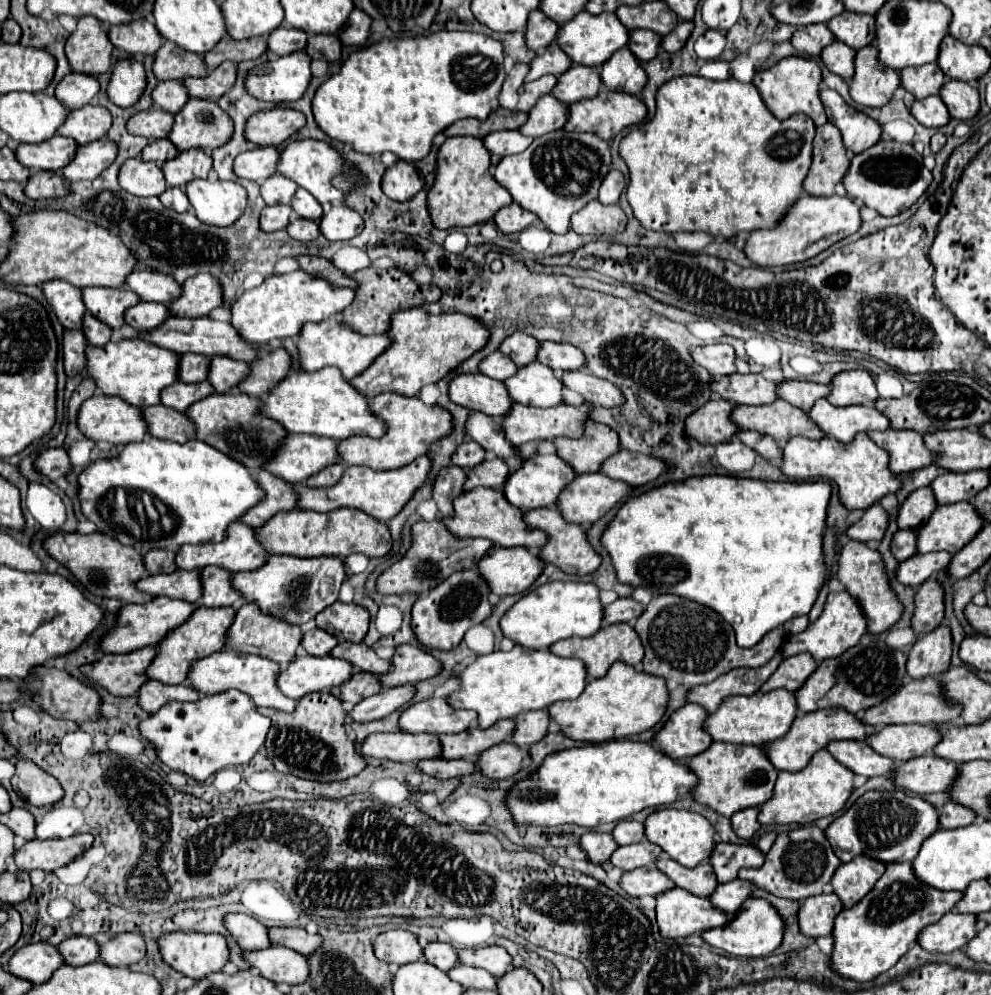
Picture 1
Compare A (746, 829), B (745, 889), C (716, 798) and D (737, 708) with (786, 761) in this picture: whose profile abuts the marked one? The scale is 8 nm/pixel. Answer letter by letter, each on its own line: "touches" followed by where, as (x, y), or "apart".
A: apart
B: apart
C: touches (768, 758)
D: touches (784, 734)

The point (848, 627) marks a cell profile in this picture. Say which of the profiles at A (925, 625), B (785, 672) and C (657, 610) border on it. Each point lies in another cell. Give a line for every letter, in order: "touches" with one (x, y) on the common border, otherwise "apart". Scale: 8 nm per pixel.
A: apart
B: touches (801, 653)
C: touches (782, 641)

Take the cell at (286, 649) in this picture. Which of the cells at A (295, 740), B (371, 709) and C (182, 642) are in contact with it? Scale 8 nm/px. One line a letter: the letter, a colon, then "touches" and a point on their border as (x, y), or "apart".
A: apart
B: apart
C: touches (227, 629)

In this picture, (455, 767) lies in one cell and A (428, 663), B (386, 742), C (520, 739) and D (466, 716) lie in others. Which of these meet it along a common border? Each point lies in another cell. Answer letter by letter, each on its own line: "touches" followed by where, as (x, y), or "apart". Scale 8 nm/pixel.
A: apart
B: touches (426, 758)
C: apart
D: apart

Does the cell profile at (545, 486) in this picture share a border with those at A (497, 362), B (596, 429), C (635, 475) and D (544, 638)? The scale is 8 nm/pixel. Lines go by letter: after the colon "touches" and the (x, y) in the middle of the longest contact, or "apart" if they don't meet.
A: apart
B: touches (566, 463)
C: apart
D: apart

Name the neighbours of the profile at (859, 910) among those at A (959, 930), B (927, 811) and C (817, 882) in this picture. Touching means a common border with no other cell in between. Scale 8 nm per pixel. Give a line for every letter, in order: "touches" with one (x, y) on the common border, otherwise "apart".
A: touches (931, 923)
B: touches (898, 861)
C: apart

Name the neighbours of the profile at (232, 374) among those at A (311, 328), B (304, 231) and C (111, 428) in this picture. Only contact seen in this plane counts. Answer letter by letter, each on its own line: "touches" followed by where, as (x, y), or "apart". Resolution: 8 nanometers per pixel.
A: apart
B: apart
C: apart

